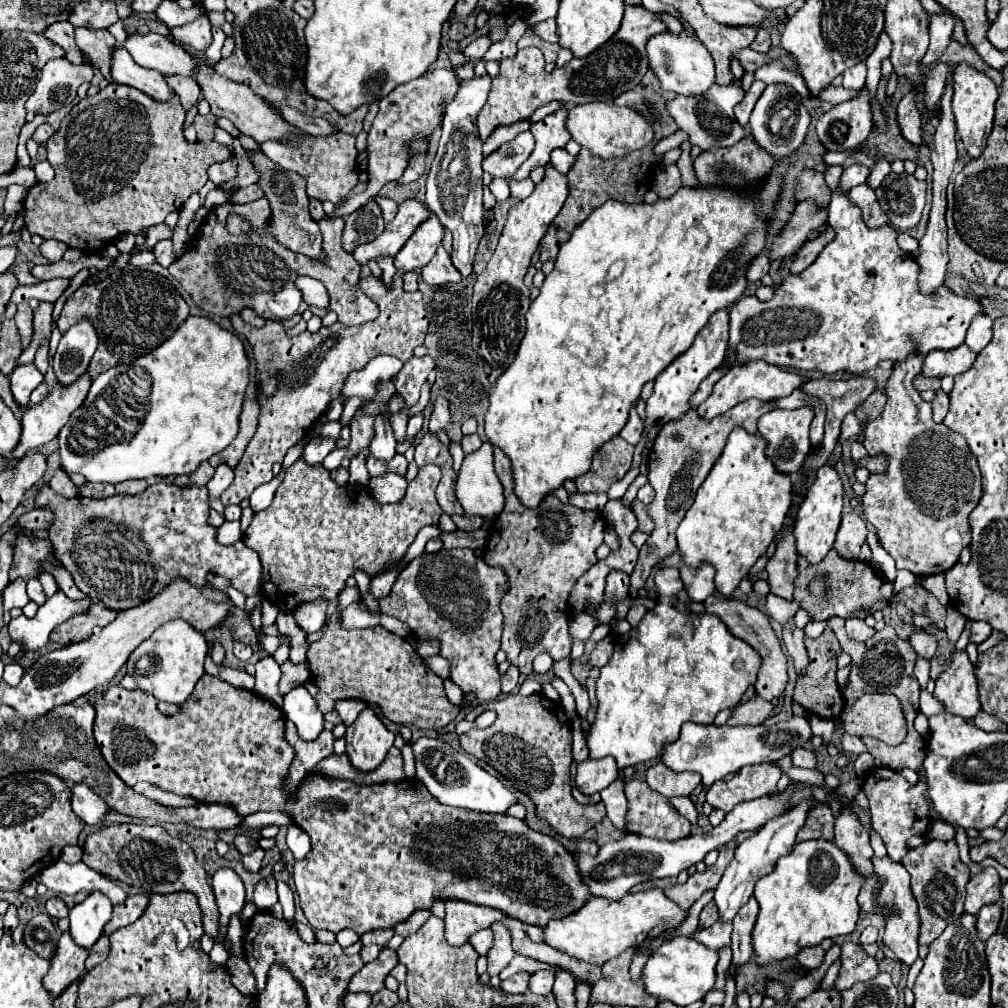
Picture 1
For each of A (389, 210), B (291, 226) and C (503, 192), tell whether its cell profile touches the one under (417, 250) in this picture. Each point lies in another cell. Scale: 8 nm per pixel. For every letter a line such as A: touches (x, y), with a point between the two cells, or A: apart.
A: apart
B: apart
C: apart

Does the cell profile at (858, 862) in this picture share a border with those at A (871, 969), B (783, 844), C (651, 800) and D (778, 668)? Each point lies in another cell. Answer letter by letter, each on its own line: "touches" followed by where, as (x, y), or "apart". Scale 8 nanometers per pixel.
A: apart
B: apart
C: apart
D: apart

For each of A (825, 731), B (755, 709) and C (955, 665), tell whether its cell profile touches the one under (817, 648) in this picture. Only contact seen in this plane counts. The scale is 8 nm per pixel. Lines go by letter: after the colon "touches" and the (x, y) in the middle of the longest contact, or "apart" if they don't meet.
A: touches (821, 717)
B: apart
C: apart

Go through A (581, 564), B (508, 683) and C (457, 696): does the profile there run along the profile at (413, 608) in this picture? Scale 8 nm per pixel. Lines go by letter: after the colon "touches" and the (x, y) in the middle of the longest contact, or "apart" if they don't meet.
A: touches (503, 595)
B: touches (500, 683)
C: touches (458, 686)

